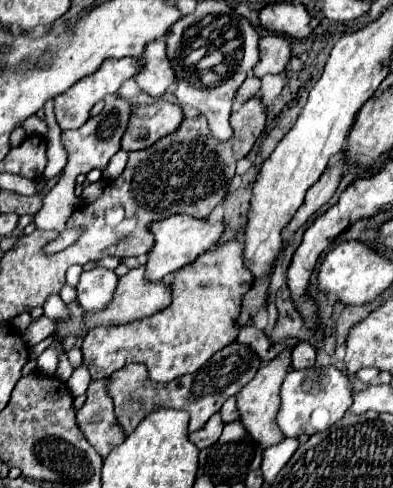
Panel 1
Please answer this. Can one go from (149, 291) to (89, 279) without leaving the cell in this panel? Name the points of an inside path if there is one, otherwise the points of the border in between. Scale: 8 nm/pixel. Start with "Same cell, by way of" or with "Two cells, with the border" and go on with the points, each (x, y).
Two cells, with the border (86, 312), (100, 312), (104, 311), (105, 308), (108, 308), (108, 305), (113, 301), (113, 296), (116, 295), (119, 277)

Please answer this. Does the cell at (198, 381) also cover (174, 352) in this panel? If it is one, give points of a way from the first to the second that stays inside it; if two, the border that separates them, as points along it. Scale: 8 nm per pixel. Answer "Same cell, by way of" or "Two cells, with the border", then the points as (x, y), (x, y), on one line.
Two cells, with the border (136, 363), (145, 364), (151, 380), (158, 383), (169, 383), (176, 380), (179, 376), (197, 372), (217, 352), (223, 349)

